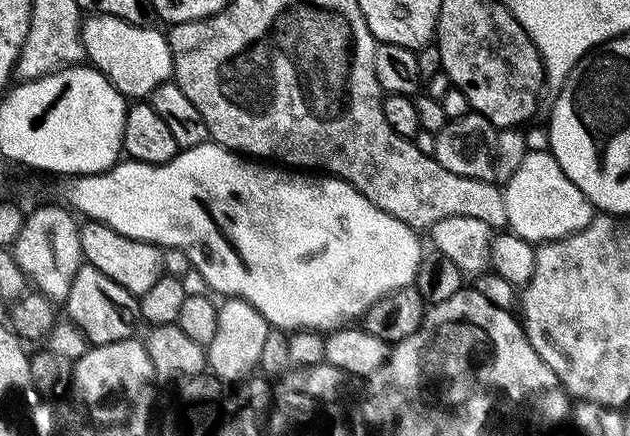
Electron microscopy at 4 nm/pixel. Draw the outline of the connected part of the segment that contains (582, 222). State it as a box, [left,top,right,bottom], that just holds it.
[502,150,594,242]

